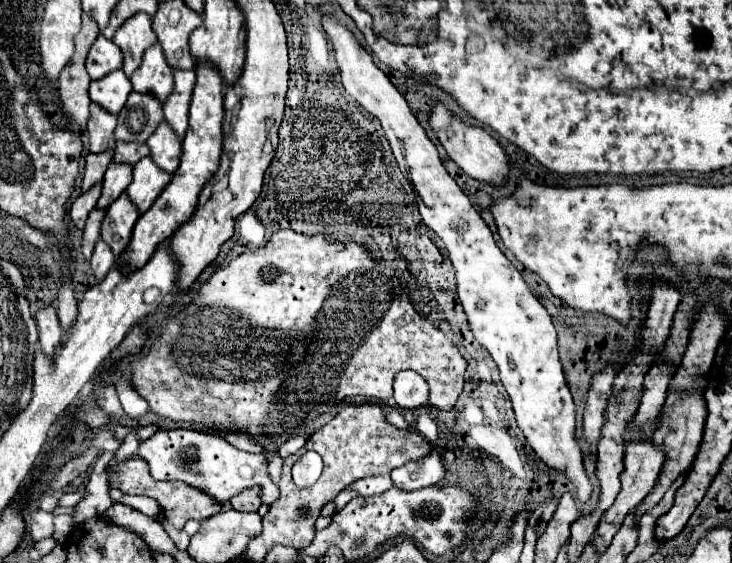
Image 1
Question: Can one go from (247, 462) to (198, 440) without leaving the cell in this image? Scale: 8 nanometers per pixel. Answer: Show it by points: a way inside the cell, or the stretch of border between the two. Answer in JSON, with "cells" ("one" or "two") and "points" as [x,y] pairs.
{"cells":"one","points":[[227,457]]}

